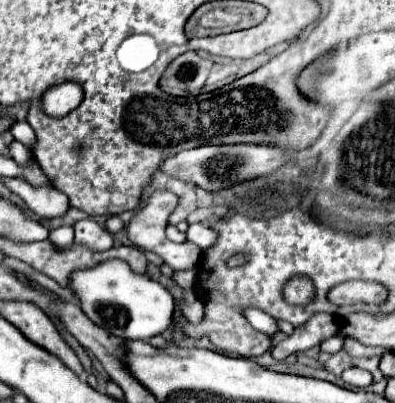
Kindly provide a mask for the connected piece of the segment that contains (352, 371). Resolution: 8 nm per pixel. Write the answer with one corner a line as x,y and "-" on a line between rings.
349,367
349,369
345,369
343,371
343,375
341,375
341,379
347,383
347,385
351,385
351,387
369,387
371,385
371,375
369,375
369,371
365,371
365,369
359,369
359,367

